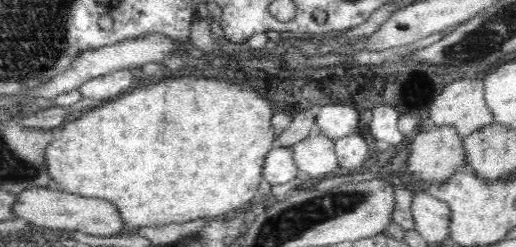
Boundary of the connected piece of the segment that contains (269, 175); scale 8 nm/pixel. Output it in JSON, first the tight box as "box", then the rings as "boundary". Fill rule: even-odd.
{"box":[263,146,298,186],"boundary":[[[291,146],[273,147],[264,164],[263,178],[272,186],[280,185],[297,177],[298,170]]]}

